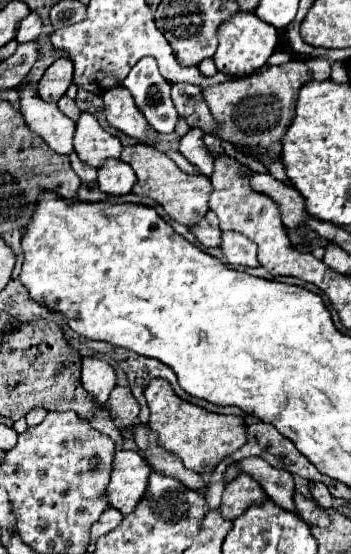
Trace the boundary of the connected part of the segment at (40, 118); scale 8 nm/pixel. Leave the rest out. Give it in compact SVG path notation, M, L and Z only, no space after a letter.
M32 82L18 86L20 94L20 112L28 128L44 138L44 142L58 154L70 154L74 150L74 122L60 112L60 108L52 102L46 102L38 96Z

